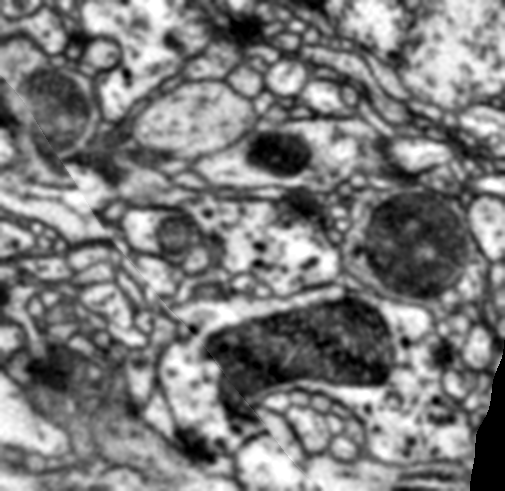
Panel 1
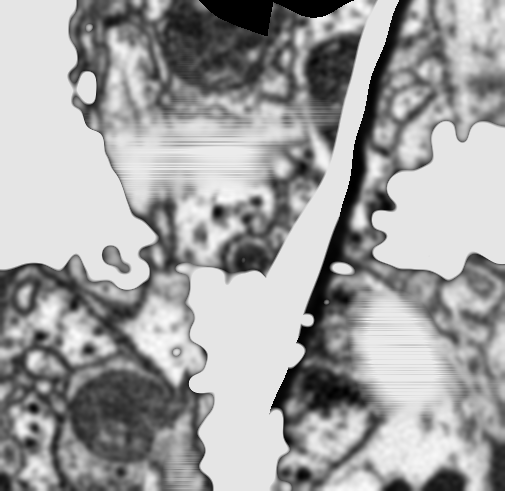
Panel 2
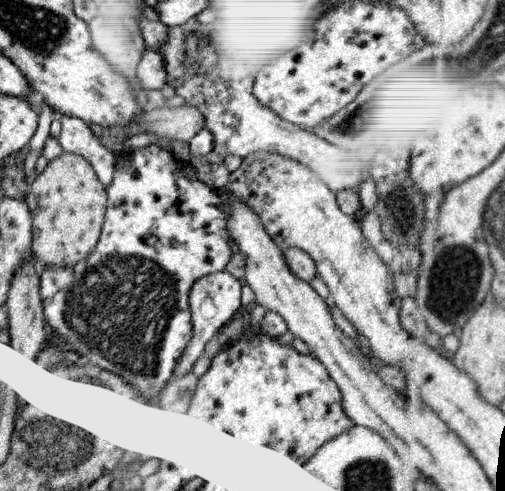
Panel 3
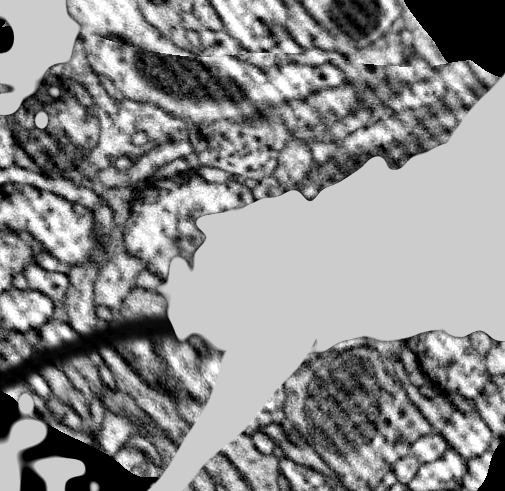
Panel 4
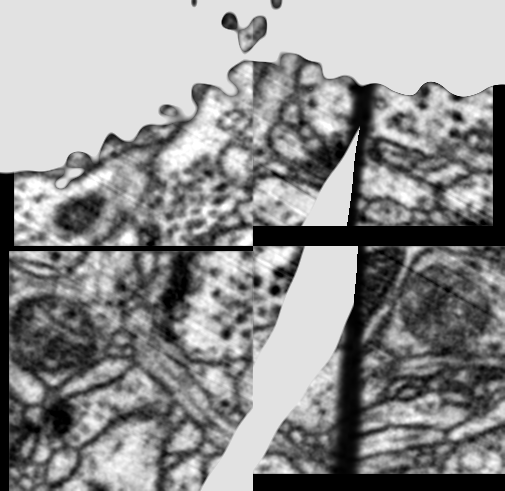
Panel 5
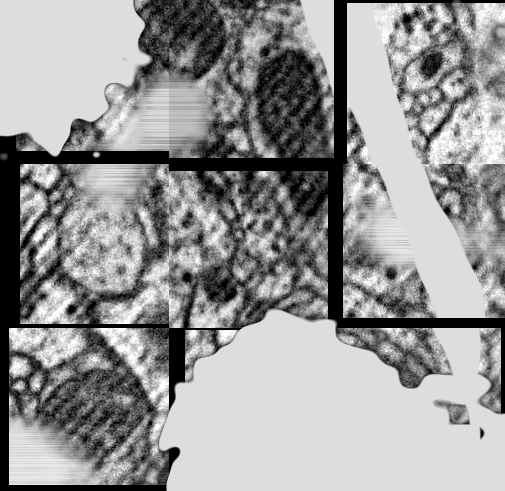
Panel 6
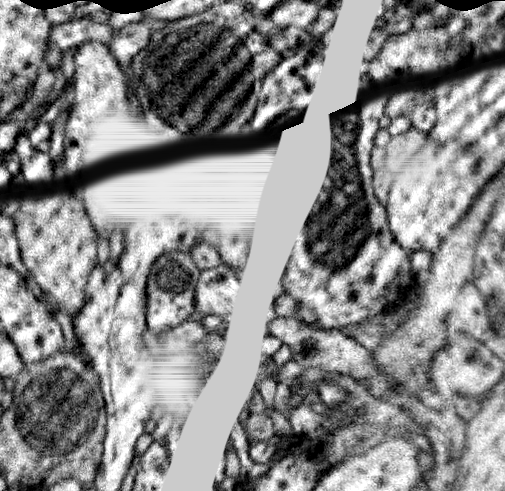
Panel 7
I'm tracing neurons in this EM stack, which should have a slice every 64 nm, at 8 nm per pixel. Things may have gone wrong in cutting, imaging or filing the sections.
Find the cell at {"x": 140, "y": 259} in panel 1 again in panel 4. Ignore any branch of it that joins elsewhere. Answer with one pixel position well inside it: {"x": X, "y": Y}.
{"x": 295, "y": 163}

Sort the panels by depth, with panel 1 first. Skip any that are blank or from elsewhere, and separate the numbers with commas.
1, 7, 2, 6, 4, 5, 3

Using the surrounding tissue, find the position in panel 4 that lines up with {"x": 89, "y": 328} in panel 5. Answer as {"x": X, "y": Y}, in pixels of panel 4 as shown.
{"x": 86, "y": 146}

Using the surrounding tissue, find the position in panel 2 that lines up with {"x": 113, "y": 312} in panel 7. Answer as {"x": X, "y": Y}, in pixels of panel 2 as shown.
{"x": 182, "y": 324}

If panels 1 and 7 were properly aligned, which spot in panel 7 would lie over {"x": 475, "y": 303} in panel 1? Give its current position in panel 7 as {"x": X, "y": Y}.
{"x": 260, "y": 16}

